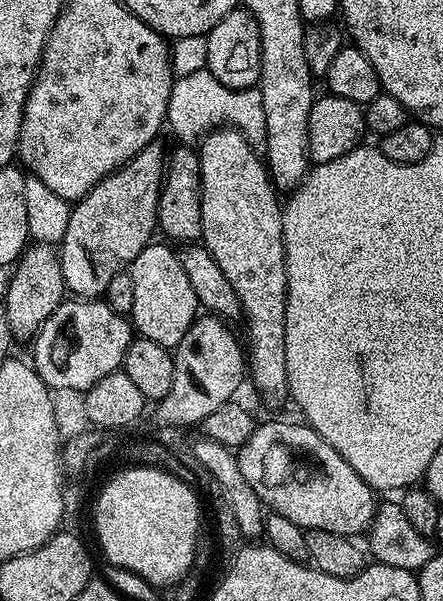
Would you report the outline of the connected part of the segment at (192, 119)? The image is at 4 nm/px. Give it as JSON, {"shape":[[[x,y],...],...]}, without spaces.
{"shape":[[[208,68],[179,75],[173,80],[166,123],[185,146],[201,142],[208,132],[222,126],[242,132],[253,146],[261,146],[266,141],[266,113],[263,112],[260,89],[255,86],[247,89],[228,88]]]}

